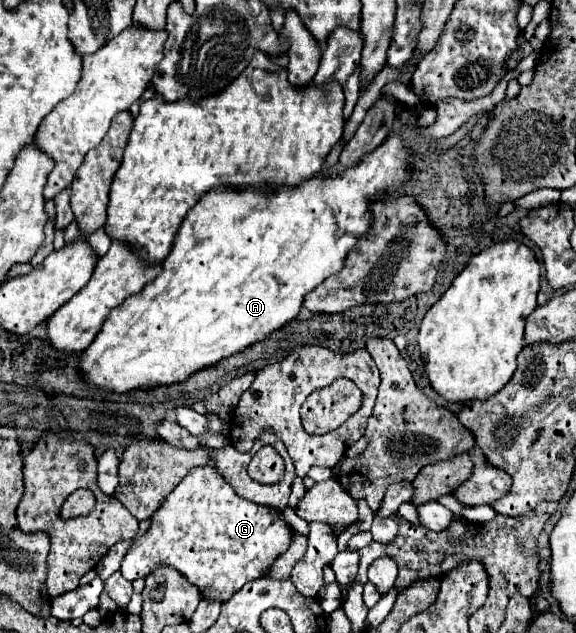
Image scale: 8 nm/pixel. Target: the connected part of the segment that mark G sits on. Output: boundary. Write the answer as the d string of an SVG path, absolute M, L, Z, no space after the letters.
M210 458L208 464L190 470L188 476L168 494L162 508L152 516L150 530L140 540L134 540L132 548L124 556L120 572L126 580L132 582L138 578L144 579L158 564L164 562L188 576L188 580L200 588L204 598L216 598L226 602L246 582L250 582L252 578L260 578L266 568L288 548L290 538L292 528L278 518L278 512L268 506L260 506L248 502L246 498L240 498L232 490L230 482L218 472L216 460Z

